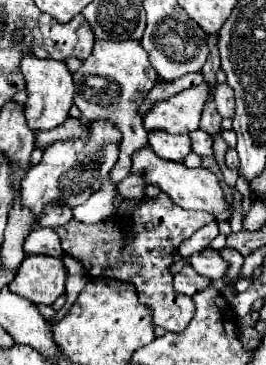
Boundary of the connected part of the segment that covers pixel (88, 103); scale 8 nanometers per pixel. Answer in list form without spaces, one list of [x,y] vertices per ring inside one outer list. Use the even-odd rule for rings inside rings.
[[[97,40],[93,54],[83,62],[83,66],[73,74],[77,92],[75,92],[75,106],[81,110],[83,118],[87,122],[93,120],[109,120],[113,122],[121,134],[123,142],[120,145],[119,159],[109,173],[114,183],[119,183],[128,176],[132,166],[132,155],[135,150],[143,148],[147,144],[147,132],[143,128],[143,120],[139,116],[139,106],[153,88],[157,80],[157,72],[149,64],[147,52],[143,50],[141,42],[127,40],[127,42],[109,42],[109,40]],[[87,76],[99,76],[103,80],[103,88],[97,90],[95,86],[85,84]]]

